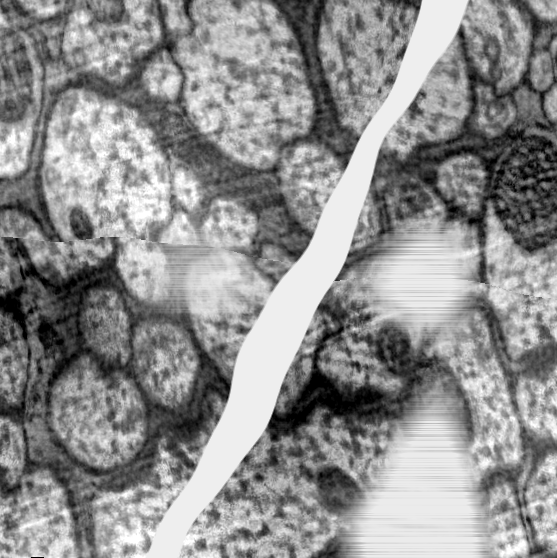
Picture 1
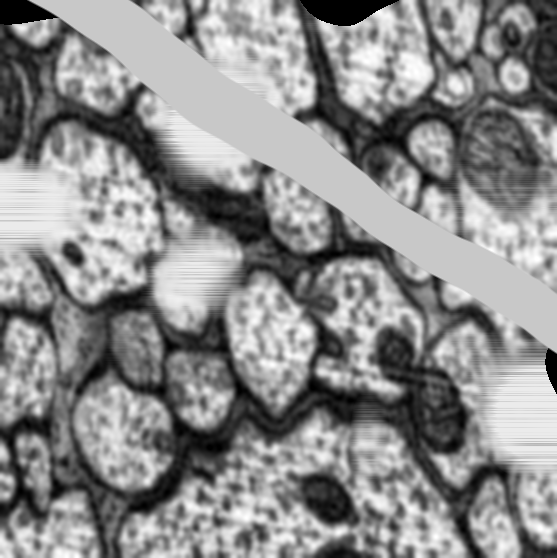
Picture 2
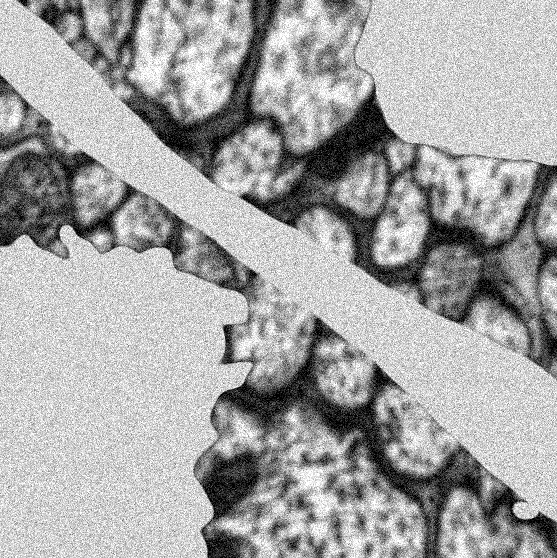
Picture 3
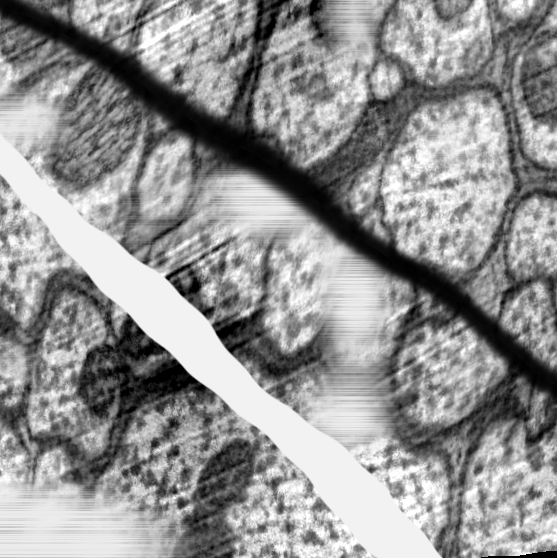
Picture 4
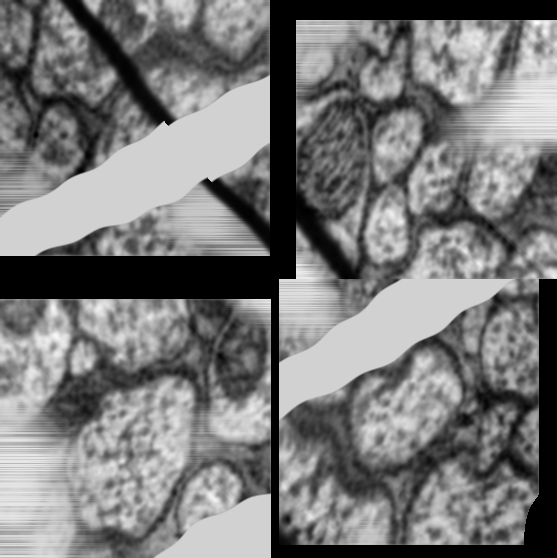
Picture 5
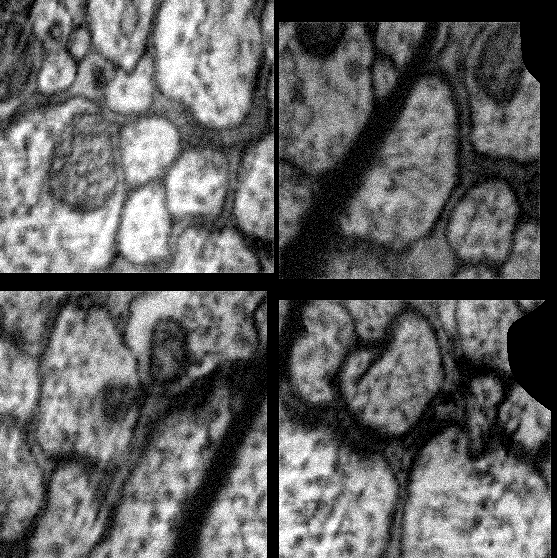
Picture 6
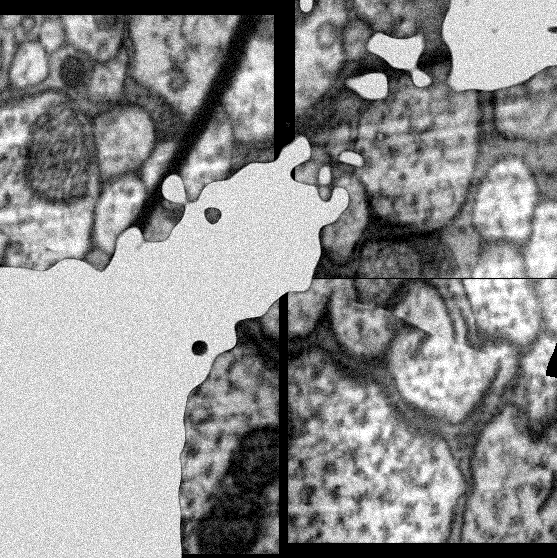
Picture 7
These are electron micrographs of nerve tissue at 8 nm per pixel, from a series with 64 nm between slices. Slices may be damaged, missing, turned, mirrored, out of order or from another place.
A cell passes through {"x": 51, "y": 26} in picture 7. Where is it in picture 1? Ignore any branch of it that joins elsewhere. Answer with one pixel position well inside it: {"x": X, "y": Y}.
{"x": 539, "y": 77}

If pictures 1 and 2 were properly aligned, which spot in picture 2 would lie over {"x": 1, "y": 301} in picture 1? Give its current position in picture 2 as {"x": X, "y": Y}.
{"x": 32, "y": 324}

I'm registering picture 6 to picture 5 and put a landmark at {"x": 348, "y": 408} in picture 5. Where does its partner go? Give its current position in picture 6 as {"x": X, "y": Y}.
{"x": 340, "y": 388}

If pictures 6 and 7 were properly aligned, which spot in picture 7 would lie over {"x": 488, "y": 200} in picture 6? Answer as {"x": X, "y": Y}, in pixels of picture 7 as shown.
{"x": 506, "y": 186}

